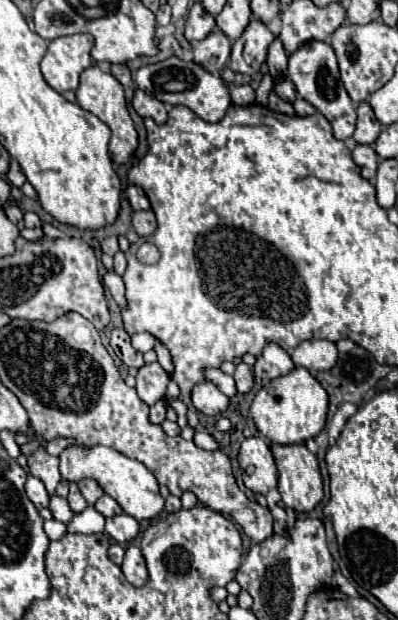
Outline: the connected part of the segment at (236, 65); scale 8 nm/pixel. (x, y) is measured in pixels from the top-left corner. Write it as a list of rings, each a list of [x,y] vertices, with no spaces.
[[[256,17],[250,21],[246,31],[242,33],[240,39],[234,41],[232,45],[232,57],[230,57],[230,69],[236,73],[246,73],[246,75],[256,75],[262,67],[262,63],[268,57],[268,45],[276,35],[264,25],[262,21],[256,21]]]

